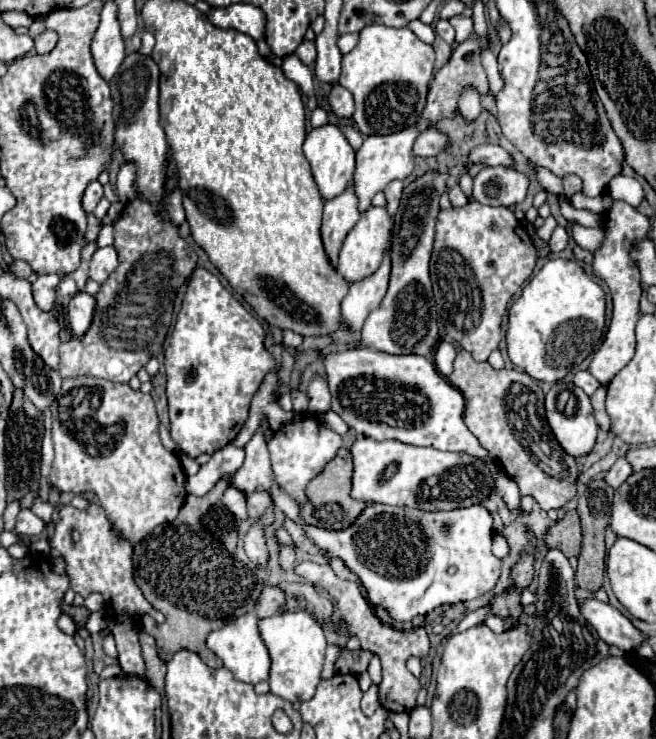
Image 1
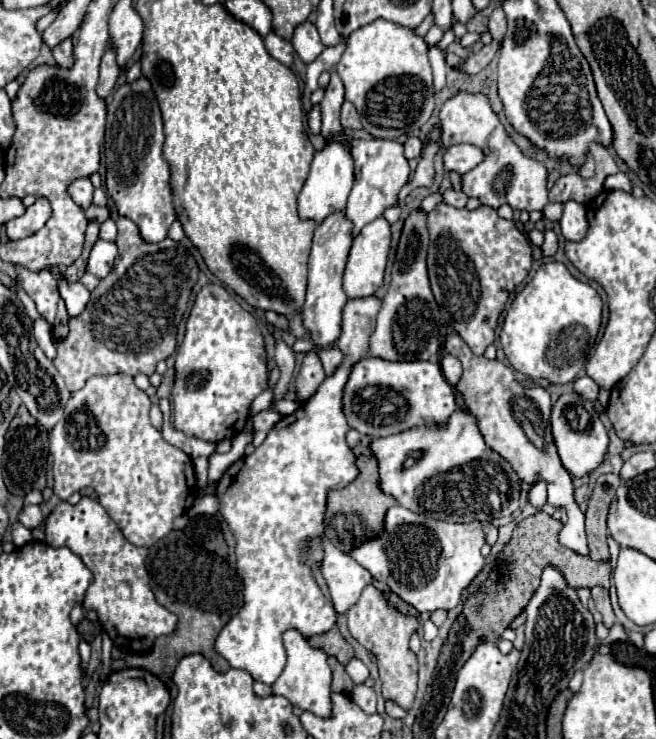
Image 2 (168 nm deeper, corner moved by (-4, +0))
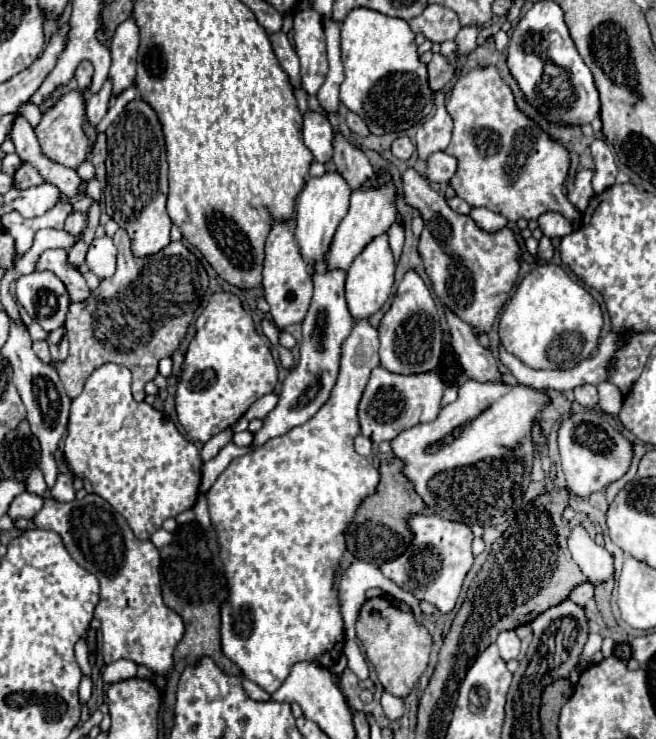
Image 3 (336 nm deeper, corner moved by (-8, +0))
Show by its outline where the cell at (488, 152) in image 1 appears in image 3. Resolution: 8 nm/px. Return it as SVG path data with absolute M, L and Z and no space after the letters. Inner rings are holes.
M436 152L428 158L428 180L430 182L450 182L458 170L458 160L452 154Z

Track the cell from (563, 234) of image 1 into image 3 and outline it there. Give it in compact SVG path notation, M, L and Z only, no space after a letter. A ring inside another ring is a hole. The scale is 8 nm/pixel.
M542 236L542 238L540 238L540 246L538 246L538 260L548 262L552 256L554 256L554 246L552 246L552 242L550 242L548 236Z

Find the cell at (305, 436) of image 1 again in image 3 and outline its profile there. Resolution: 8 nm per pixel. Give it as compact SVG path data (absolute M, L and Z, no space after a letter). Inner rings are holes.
M362 318L356 320L352 326L350 336L344 340L342 344L342 358L340 358L340 374L338 380L330 392L330 398L324 402L324 406L302 426L296 426L292 430L288 430L284 436L272 438L268 440L264 446L260 446L260 450L248 452L236 460L230 462L230 466L218 476L218 480L212 484L212 488L208 490L208 510L210 510L210 518L216 526L218 532L218 542L220 542L220 556L222 556L222 570L224 576L228 580L228 588L230 588L230 598L226 604L222 604L222 650L224 654L242 670L242 674L256 682L260 688L264 688L268 694L276 692L280 688L280 684L286 680L286 676L290 674L292 664L296 664L298 660L314 660L320 662L320 666L330 668L342 654L342 632L344 632L344 624L342 624L342 616L340 616L340 606L338 606L338 598L336 598L336 590L334 590L334 570L338 566L338 560L342 556L342 552L346 550L346 538L344 538L344 530L346 526L352 522L358 504L362 502L364 496L372 494L374 488L378 486L380 474L378 470L354 450L354 438L360 434L360 424L358 424L358 402L360 396L364 392L364 386L370 378L370 372L378 366L378 330L370 324L370 320Z

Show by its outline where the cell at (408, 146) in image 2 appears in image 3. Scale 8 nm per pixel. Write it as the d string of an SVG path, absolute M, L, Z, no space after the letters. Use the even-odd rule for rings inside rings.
M400 136L400 138L394 140L394 144L392 144L390 150L392 150L392 154L394 154L396 158L408 160L408 158L414 154L414 142L412 142L408 136Z

